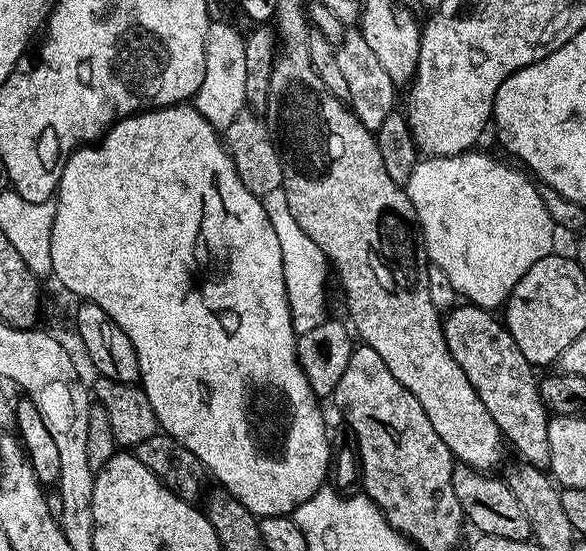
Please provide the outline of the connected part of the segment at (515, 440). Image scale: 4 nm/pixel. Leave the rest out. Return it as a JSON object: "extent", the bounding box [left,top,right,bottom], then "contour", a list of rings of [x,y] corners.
{"extent":[442,304,550,468],"contour":[[[458,304],[455,305],[447,314],[450,315],[448,315],[447,318],[445,315],[444,321],[442,322],[442,334],[446,338],[446,347],[448,348],[448,352],[454,357],[456,364],[460,364],[460,368],[464,372],[464,376],[468,376],[468,380],[472,384],[472,388],[478,393],[480,400],[484,404],[484,408],[492,416],[492,420],[496,424],[498,433],[502,435],[503,439],[505,439],[509,445],[510,442],[514,445],[514,450],[520,457],[522,457],[519,459],[521,459],[523,463],[537,466],[539,468],[545,467],[550,461],[550,449],[548,448],[548,409],[545,403],[542,402],[542,398],[539,394],[539,383],[536,381],[536,377],[534,378],[535,371],[532,369],[530,363],[526,362],[521,352],[514,347],[512,336],[506,331],[505,325],[503,325],[499,319],[497,322],[497,320],[493,318],[495,315],[491,313],[491,311],[484,310],[482,307],[473,304]]]}

